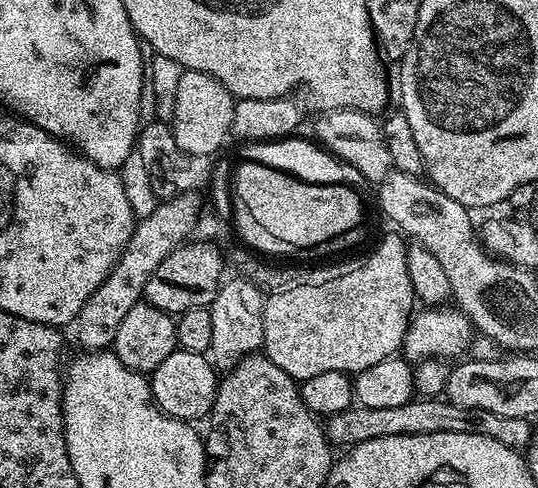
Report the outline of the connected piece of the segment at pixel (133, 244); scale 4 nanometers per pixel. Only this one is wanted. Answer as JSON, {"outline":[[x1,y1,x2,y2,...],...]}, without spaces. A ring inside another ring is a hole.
{"outline":[[190,193,158,202,155,213,134,226,133,235,127,241,119,261,113,266,103,285,99,285,99,289,91,293,91,297,87,297,83,309,79,309,77,314,77,339,85,346,82,348,86,352,108,351,112,348,115,333,119,333,119,321,127,317,127,312,135,304,142,302,145,286,147,281,151,281,155,269,159,269,168,255,194,234,198,220,203,215,198,195]]}

